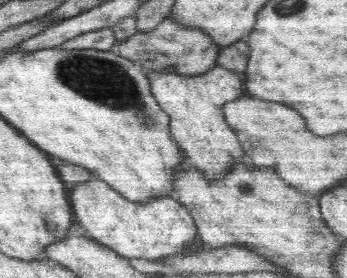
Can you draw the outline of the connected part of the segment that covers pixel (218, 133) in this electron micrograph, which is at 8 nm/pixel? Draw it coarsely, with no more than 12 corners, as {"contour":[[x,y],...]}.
{"contour":[[144,70],[173,140],[208,181],[249,162],[226,102],[238,72]]}

